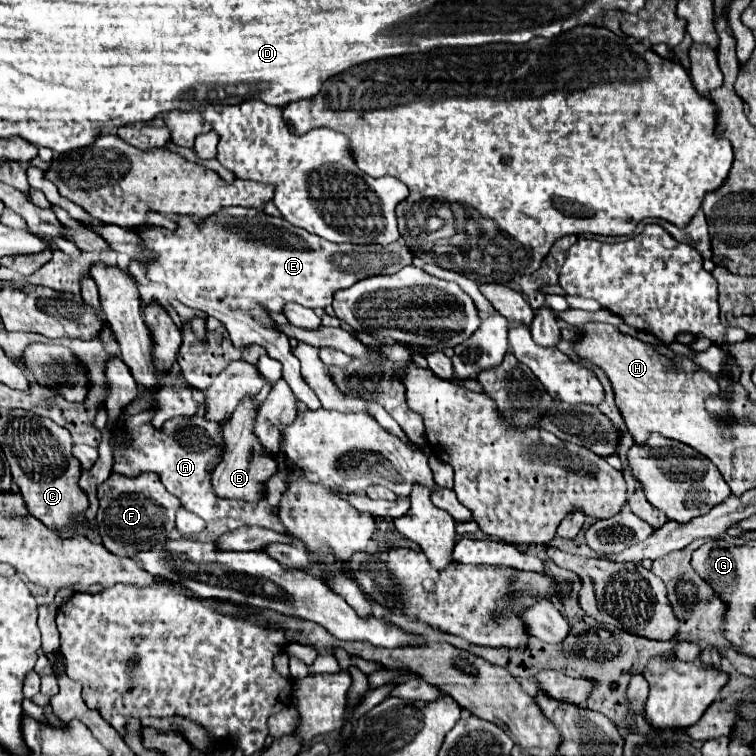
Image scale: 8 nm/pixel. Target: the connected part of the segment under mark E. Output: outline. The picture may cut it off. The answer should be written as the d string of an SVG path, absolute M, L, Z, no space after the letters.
M230 207L230 211L222 211L222 215L214 215L214 219L206 223L206 227L194 227L190 219L180 219L176 231L164 227L152 227L150 231L144 231L140 235L142 239L146 239L146 247L150 247L154 255L158 255L158 259L154 261L148 263L142 261L148 279L168 287L180 303L200 309L206 315L212 315L218 321L222 321L236 347L244 347L250 343L258 343L266 347L268 355L282 363L282 379L286 379L296 399L302 401L308 409L320 407L318 397L314 395L314 391L310 391L308 383L302 379L298 359L290 351L288 337L272 329L272 319L268 313L282 313L284 305L290 301L310 309L324 309L332 305L332 295L338 289L350 287L356 281L366 279L370 275L392 275L400 271L404 265L412 265L414 261L412 251L400 241L394 241L390 245L330 243L326 239L318 239L316 235L310 235L308 231L294 227L292 223L286 223L286 219L282 217L270 217L262 211L242 209L242 207Z

